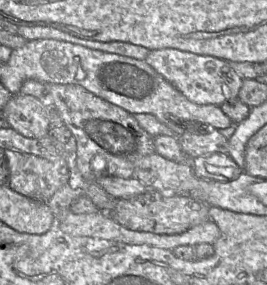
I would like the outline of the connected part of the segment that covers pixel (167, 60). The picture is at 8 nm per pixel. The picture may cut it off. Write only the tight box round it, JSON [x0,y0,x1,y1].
[145,48,243,104]

